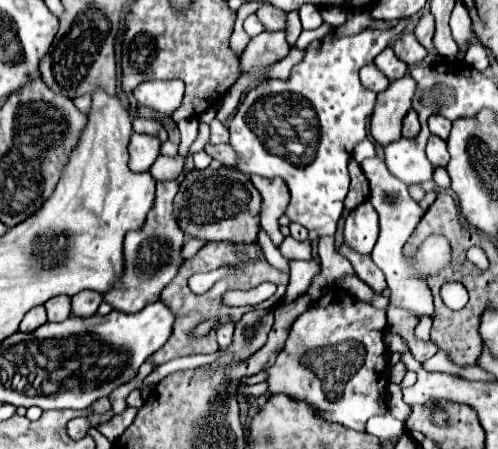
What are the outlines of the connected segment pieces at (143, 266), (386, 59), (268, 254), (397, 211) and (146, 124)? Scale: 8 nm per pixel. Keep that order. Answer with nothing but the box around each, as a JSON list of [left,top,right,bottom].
[[104,180,186,314],[374,48,408,80],[258,227,289,275],[360,158,434,316],[132,118,168,142]]

